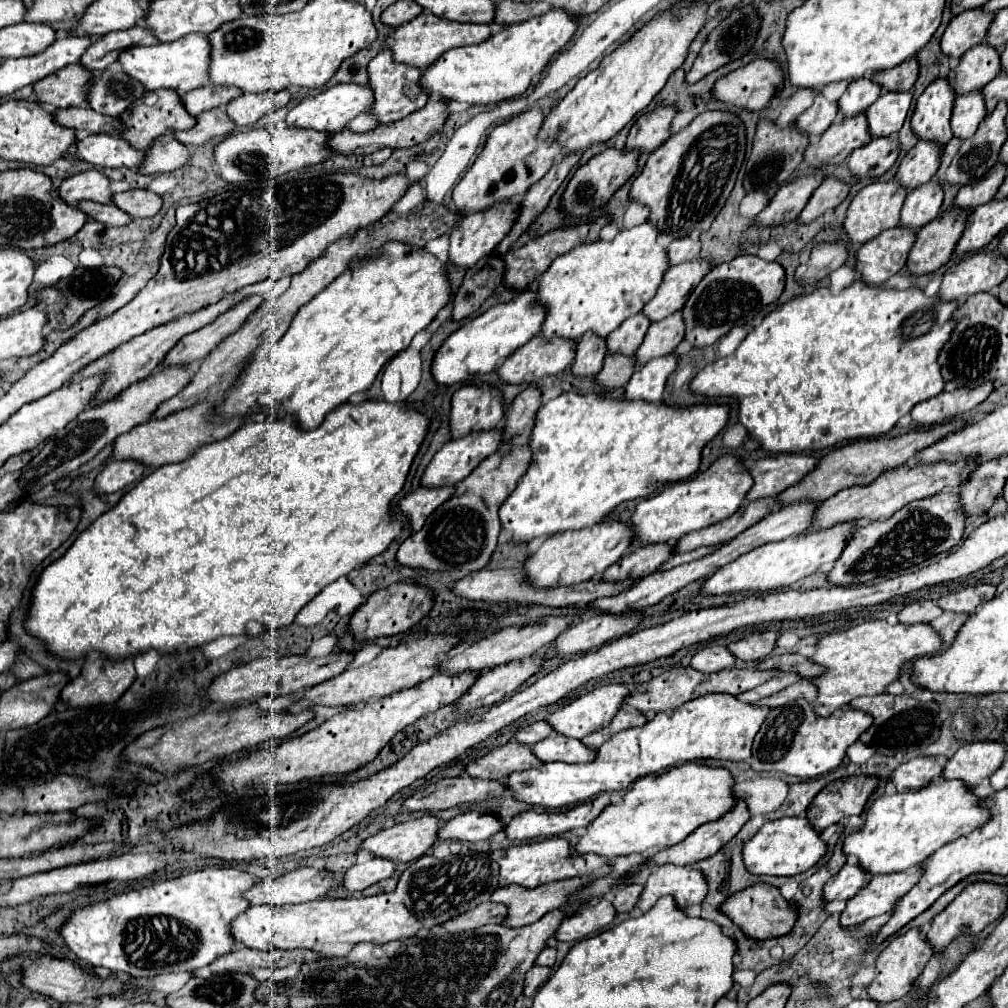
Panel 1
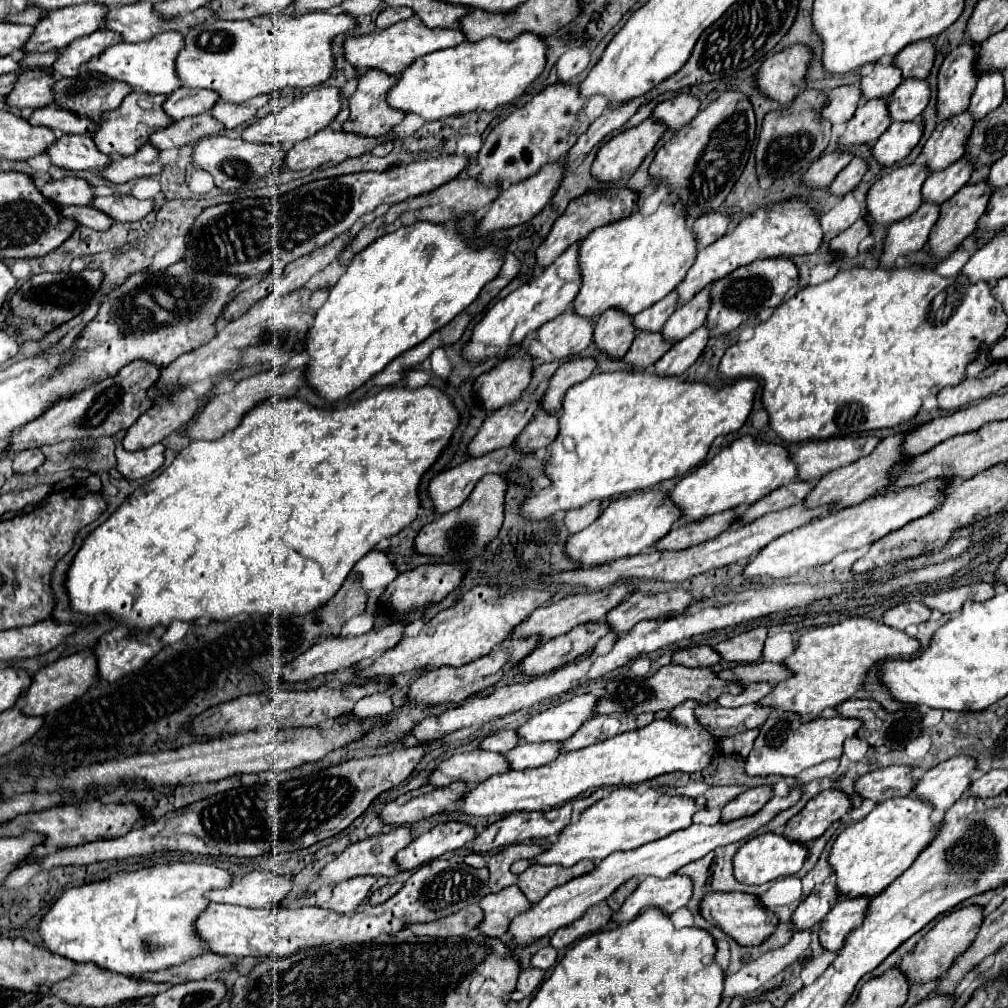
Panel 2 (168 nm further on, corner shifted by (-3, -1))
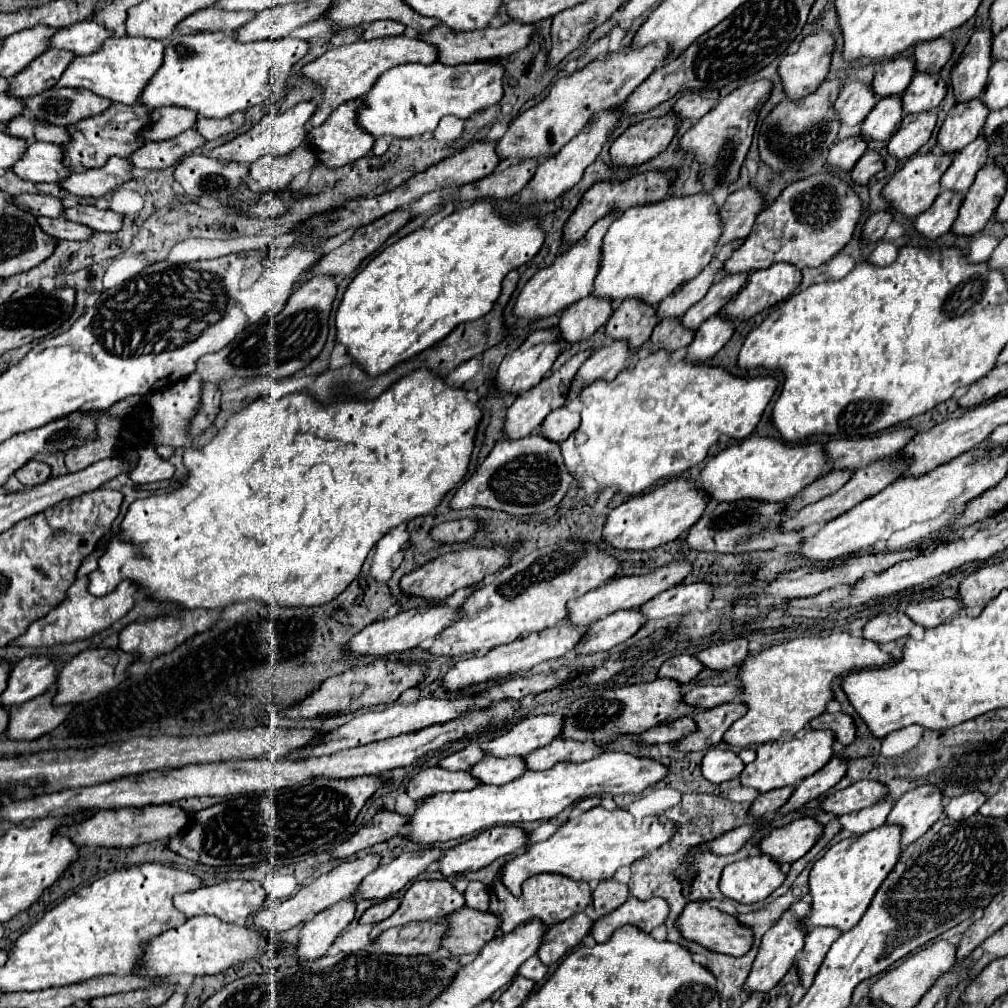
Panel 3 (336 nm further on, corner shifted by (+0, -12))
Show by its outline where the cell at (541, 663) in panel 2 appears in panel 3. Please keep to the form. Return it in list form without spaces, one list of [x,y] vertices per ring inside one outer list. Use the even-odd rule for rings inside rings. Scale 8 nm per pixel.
[[[617,611],[613,615],[607,615],[589,627],[583,639],[575,645],[575,653],[593,655],[611,651],[619,643],[633,637],[641,625],[645,623],[641,623],[641,615],[637,615],[637,611]]]

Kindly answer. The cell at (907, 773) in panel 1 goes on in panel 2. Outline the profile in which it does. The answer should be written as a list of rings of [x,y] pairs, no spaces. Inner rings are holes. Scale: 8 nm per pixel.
[[[908,766],[880,768],[880,770],[860,776],[854,782],[854,792],[862,798],[874,800],[876,804],[888,798],[908,796],[914,786],[914,780],[910,778],[910,774],[912,774],[912,768]]]

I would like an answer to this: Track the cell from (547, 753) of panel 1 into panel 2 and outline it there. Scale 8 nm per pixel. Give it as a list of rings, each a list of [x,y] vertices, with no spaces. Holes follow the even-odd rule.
[[[520,742],[516,748],[508,750],[504,758],[508,760],[512,770],[524,770],[524,768],[536,768],[552,762],[560,754],[560,744],[524,744]]]

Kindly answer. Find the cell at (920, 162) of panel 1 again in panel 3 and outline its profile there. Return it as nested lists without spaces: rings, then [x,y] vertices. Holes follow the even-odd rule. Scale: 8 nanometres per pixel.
[[[981,99],[955,105],[941,125],[941,131],[937,135],[937,147],[945,155],[955,155],[965,149],[981,133],[987,113],[989,111],[983,107]]]

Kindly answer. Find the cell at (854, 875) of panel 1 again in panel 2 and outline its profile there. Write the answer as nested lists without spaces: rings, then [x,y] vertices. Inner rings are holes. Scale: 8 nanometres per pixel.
[[[824,882],[812,888],[812,892],[800,902],[796,912],[792,914],[792,930],[800,932],[816,926],[824,918],[824,914],[828,914],[830,902],[836,898],[836,886],[832,882]]]

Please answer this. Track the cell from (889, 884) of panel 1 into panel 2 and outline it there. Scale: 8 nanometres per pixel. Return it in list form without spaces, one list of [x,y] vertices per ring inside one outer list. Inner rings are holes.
[[[868,898],[838,902],[820,922],[820,944],[822,944],[822,948],[826,952],[840,950],[846,934],[862,924],[866,908],[868,908]]]

